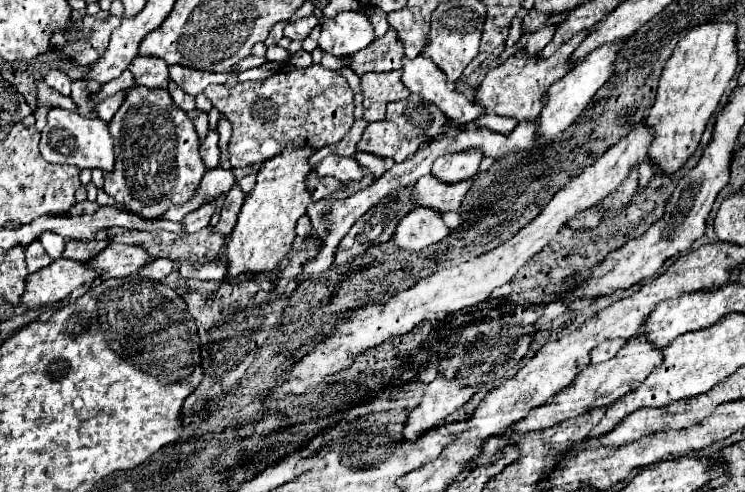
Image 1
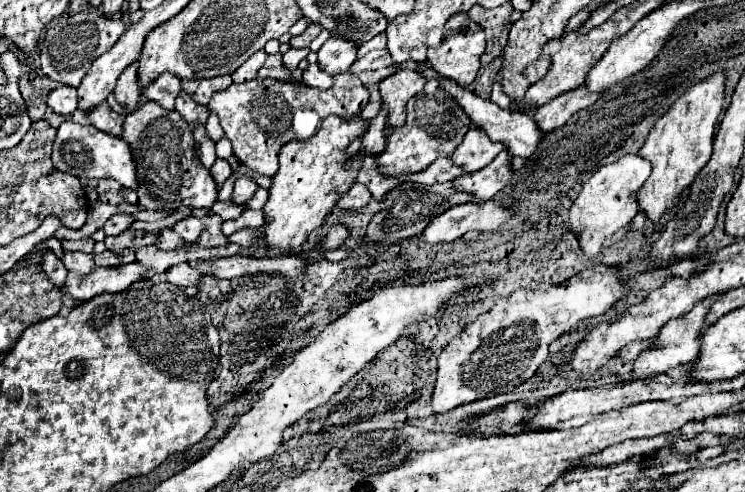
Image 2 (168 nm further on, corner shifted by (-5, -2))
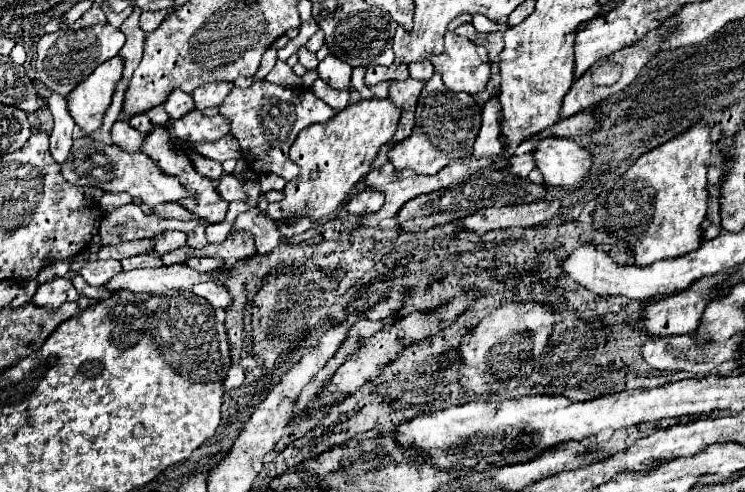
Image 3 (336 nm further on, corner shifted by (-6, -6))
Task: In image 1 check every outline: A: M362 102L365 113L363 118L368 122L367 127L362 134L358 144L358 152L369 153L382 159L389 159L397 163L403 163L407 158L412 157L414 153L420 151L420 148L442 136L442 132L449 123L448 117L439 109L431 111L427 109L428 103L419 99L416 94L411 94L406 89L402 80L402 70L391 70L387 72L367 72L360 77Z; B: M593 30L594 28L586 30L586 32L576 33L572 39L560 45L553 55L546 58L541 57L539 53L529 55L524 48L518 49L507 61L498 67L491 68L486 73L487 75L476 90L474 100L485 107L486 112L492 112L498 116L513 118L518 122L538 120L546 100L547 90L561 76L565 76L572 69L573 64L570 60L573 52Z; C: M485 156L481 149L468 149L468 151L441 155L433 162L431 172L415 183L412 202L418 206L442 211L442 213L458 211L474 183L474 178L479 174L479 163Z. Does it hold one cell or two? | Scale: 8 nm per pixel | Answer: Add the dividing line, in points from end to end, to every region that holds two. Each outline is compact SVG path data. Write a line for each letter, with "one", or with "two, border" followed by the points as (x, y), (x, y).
A: two, border (411, 94), (401, 100), (390, 102), (386, 106), (383, 120), (368, 122)
B: one
C: two, border (430, 173), (446, 182), (457, 182), (466, 178), (473, 178)

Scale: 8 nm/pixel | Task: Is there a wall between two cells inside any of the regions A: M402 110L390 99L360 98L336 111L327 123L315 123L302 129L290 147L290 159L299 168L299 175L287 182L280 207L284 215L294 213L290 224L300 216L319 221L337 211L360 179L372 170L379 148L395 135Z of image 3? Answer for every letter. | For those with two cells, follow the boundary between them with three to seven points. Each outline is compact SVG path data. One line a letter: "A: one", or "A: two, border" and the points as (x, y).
A: one

